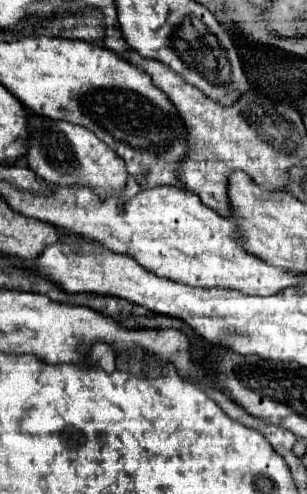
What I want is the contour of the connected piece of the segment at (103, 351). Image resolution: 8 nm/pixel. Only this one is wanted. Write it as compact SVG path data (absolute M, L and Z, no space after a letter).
M96 340L90 350L92 350L92 354L90 354L92 362L94 362L94 364L100 364L104 372L110 374L110 372L116 368L116 364L114 364L114 362L116 362L116 354L112 354L114 348L112 348L110 344Z

